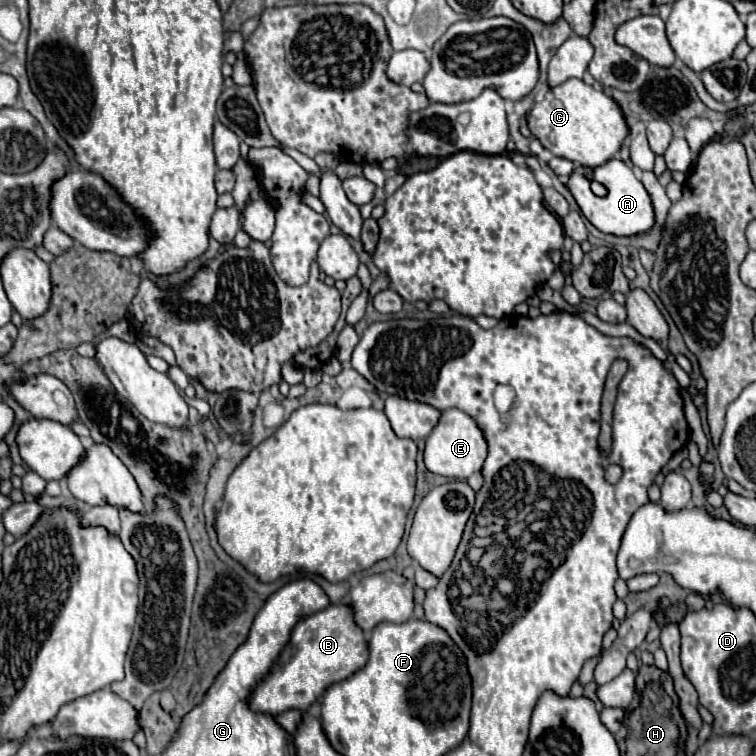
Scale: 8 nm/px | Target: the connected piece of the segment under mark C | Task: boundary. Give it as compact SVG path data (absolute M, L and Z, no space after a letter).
M570 78L562 86L548 90L544 100L534 104L528 116L528 128L554 156L588 168L602 166L610 158L616 158L628 136L628 124L614 98L578 78Z

